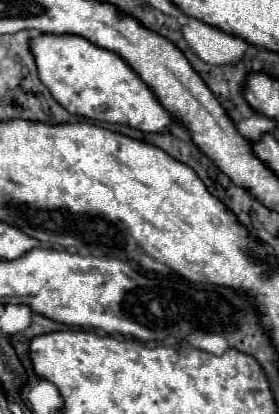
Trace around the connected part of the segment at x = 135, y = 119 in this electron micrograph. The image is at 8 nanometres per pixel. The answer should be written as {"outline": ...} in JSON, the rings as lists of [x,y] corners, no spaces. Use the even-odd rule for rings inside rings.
{"outline":[[[39,34],[29,40],[31,54],[35,58],[35,66],[39,72],[39,80],[47,86],[51,96],[71,114],[75,116],[85,116],[101,122],[111,122],[111,124],[127,124],[131,128],[143,130],[143,132],[167,132],[171,126],[171,116],[169,112],[159,104],[155,94],[147,88],[147,84],[129,68],[129,64],[119,58],[117,54],[103,50],[83,36],[77,34]]]}

